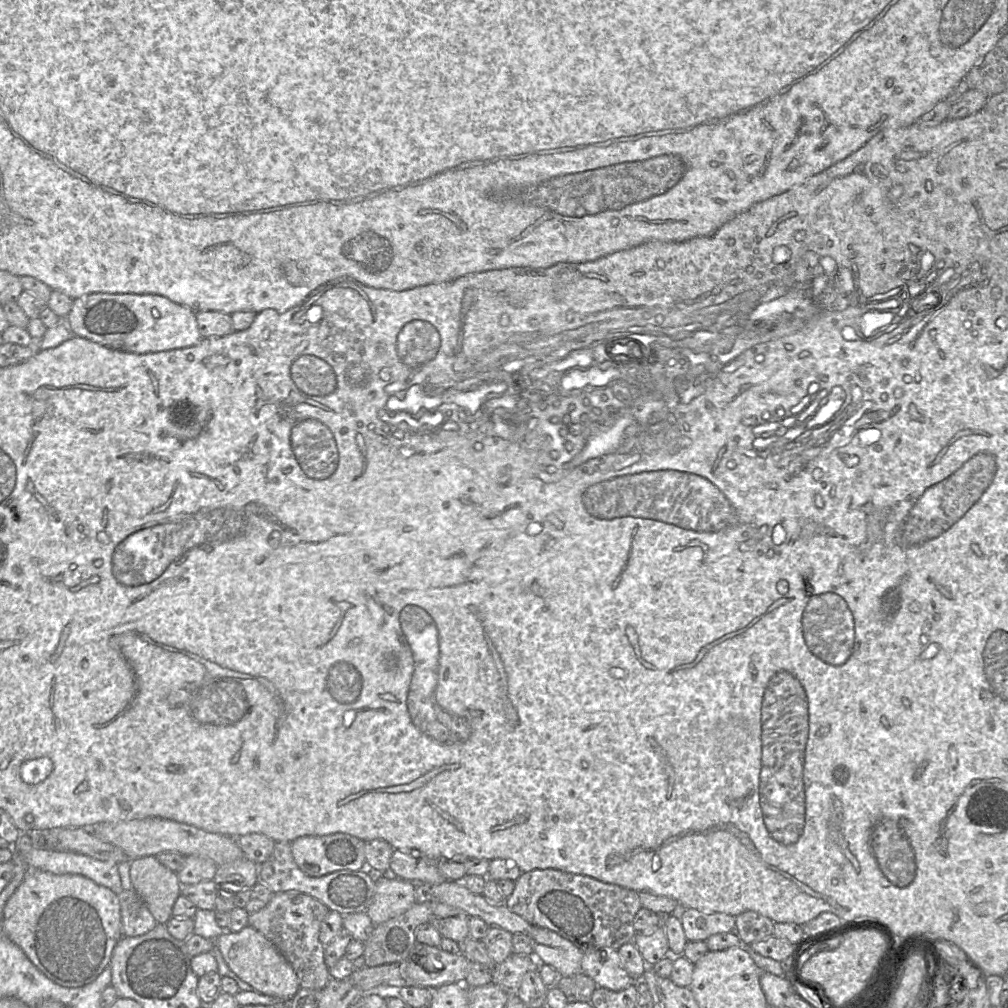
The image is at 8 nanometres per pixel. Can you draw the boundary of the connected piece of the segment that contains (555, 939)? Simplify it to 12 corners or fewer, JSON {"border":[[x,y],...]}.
{"border":[[531,925],[533,955],[559,976],[582,973],[583,950]]}

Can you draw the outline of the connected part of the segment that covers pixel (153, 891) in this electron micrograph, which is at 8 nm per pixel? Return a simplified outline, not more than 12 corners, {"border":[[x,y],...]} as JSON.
{"border":[[156,856],[130,861],[134,891],[166,924],[181,894],[177,873]]}

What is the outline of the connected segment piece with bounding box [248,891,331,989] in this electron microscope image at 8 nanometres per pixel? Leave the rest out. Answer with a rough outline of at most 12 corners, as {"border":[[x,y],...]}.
{"border":[[273,894],[249,914],[300,988],[331,979],[319,939],[329,911],[308,894]]}

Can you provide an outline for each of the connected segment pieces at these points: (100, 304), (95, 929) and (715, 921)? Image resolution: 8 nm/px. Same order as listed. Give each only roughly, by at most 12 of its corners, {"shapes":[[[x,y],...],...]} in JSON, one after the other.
{"shapes":[[[155,293],[75,298],[75,336],[136,354],[202,339],[195,311]],[[31,869],[5,935],[50,980],[93,982],[123,937],[117,894]],[[679,908],[687,941],[735,930],[726,913]]]}

